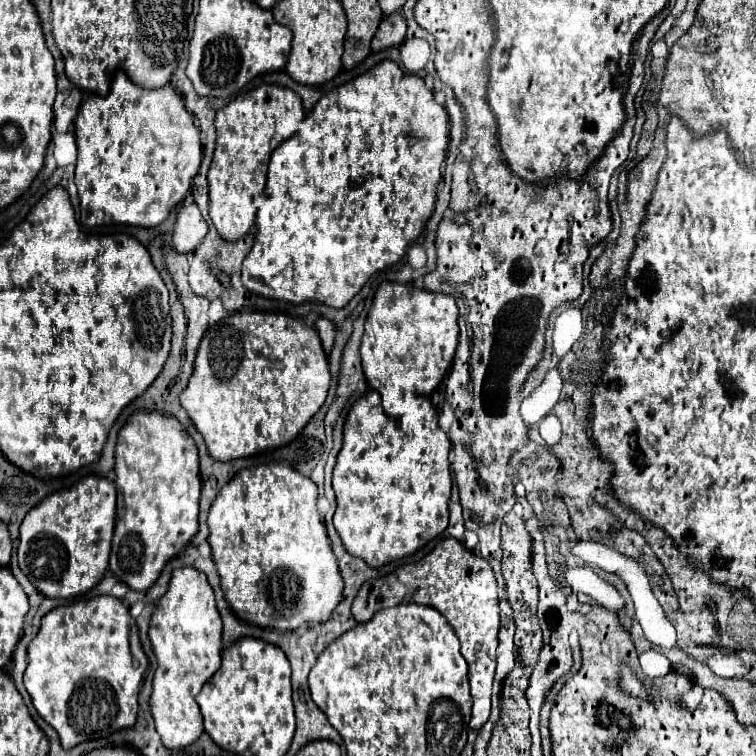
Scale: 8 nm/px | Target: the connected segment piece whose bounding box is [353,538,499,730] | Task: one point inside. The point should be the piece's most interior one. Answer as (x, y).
(460, 584)

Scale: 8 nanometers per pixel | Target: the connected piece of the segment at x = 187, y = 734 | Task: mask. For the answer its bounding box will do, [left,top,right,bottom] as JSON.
[149,566,221,748]

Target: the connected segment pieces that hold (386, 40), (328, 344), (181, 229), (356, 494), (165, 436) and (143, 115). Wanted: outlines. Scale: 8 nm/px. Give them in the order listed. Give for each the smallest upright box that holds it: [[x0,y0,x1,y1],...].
[[371,12,407,52],[315,318,335,354],[173,204,207,254],[333,392,451,568],[109,412,199,590],[75,70,201,228]]

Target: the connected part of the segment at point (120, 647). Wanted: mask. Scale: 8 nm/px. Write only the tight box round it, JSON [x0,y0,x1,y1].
[25,596,149,750]

